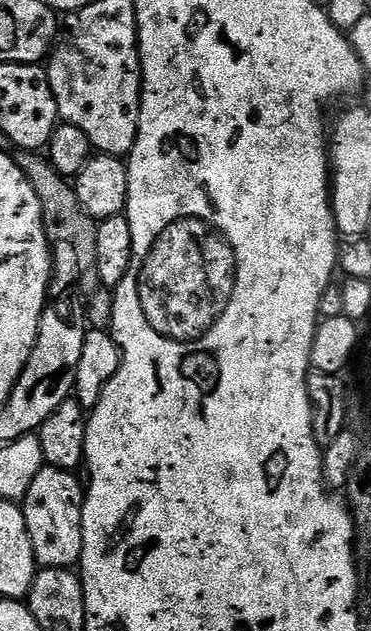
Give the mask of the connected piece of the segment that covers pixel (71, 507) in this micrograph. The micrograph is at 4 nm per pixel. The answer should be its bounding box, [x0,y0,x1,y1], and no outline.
[23,465,86,569]

